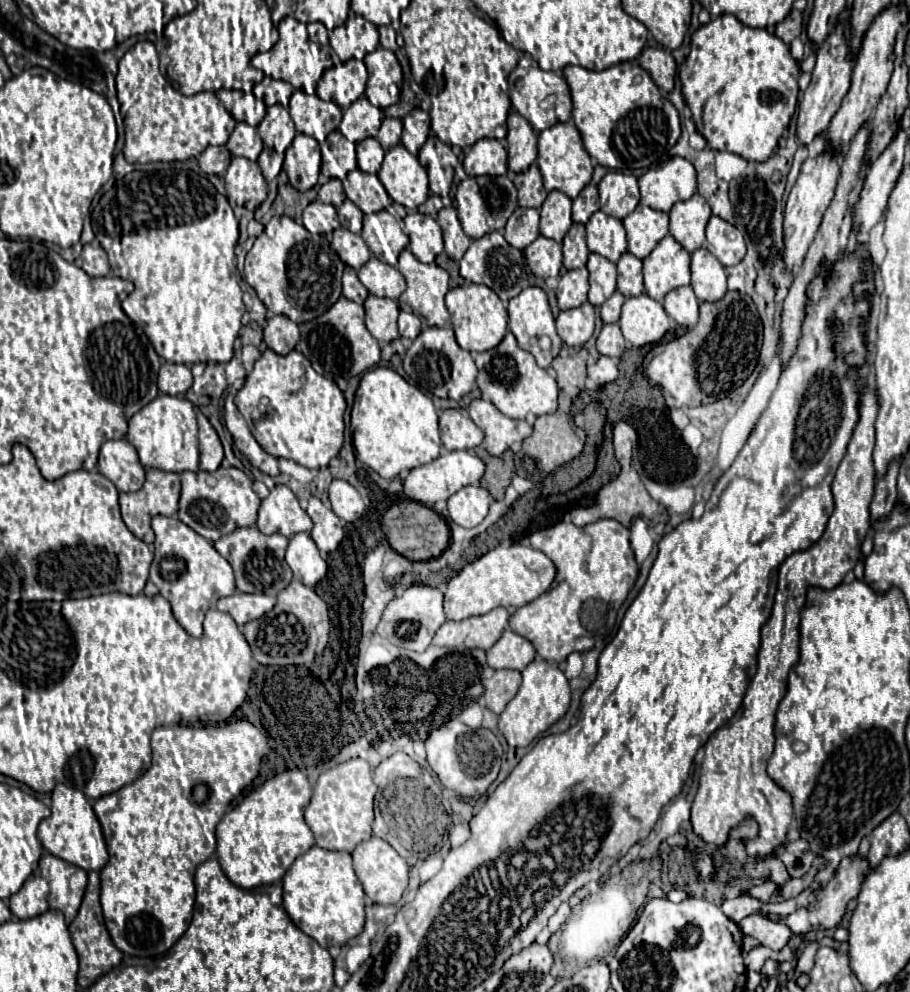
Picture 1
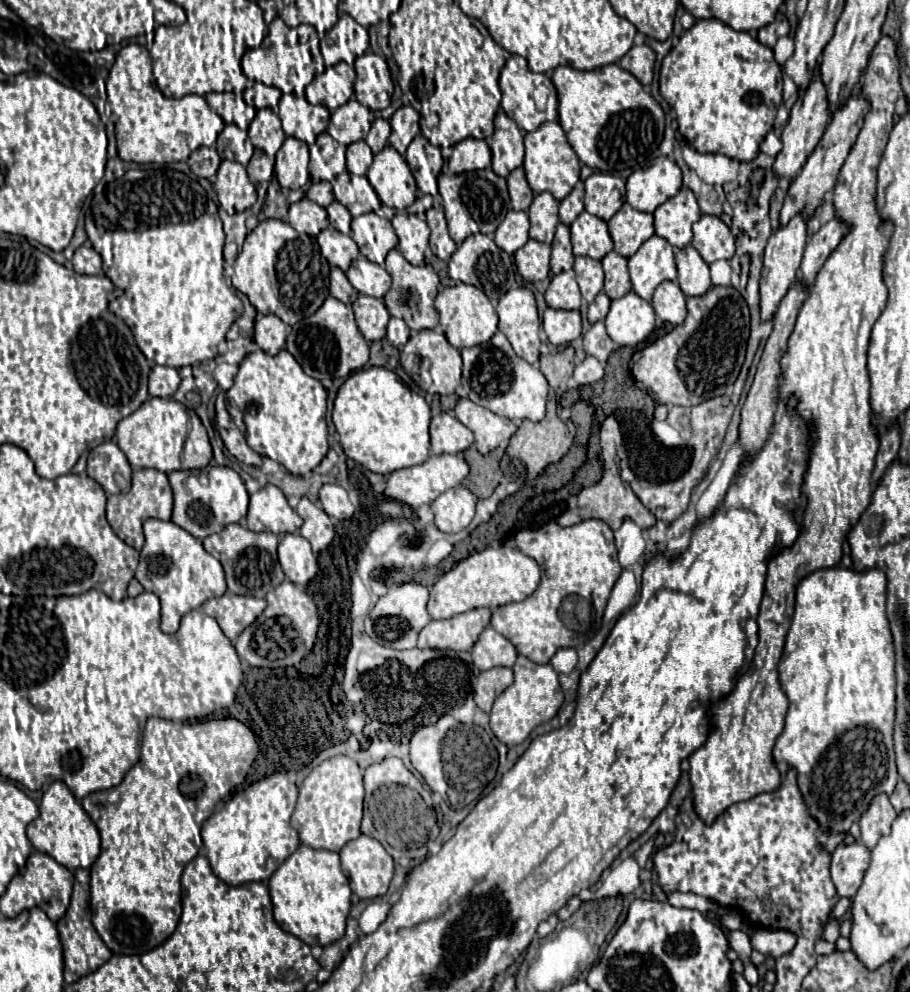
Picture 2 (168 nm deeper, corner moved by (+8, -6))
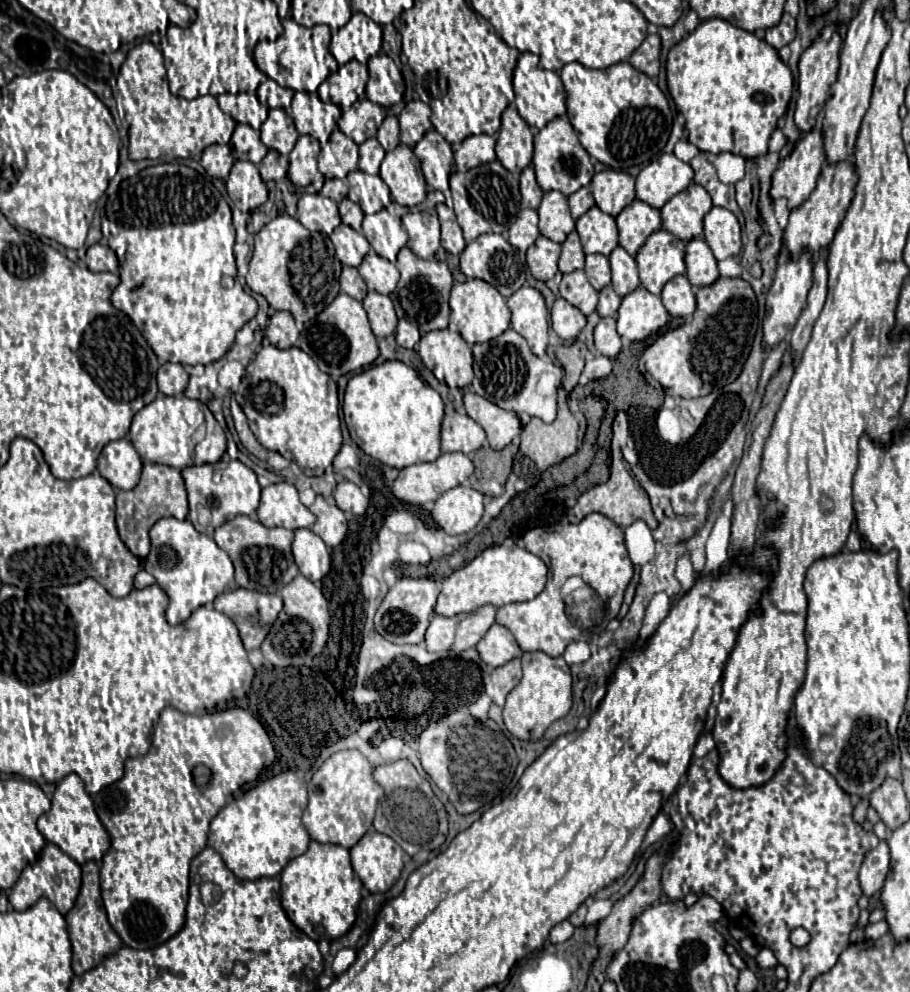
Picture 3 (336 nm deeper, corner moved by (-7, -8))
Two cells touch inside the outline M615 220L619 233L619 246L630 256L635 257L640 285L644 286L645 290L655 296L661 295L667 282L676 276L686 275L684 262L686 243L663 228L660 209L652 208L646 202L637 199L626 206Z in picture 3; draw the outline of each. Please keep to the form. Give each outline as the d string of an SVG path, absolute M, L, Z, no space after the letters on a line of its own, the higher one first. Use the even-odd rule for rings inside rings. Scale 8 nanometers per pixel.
M634 200L615 219L619 233L619 246L635 257L648 237L663 229L660 209L646 202Z
M665 228L648 237L635 256L640 285L658 296L672 278L686 275L685 248L686 243L667 232Z

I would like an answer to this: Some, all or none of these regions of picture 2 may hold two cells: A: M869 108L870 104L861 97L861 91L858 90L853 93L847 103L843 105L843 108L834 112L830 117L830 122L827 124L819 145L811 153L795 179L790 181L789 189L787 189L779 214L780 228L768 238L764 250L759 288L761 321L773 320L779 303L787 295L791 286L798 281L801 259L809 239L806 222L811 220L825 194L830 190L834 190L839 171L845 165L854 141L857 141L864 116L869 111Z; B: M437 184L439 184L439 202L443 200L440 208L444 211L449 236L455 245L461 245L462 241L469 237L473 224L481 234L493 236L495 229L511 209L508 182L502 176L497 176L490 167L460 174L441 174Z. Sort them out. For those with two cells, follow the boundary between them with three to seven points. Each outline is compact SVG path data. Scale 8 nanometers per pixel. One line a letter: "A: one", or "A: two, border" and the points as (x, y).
A: two, border (805, 222), (800, 215), (795, 215), (788, 222), (780, 225)
B: one

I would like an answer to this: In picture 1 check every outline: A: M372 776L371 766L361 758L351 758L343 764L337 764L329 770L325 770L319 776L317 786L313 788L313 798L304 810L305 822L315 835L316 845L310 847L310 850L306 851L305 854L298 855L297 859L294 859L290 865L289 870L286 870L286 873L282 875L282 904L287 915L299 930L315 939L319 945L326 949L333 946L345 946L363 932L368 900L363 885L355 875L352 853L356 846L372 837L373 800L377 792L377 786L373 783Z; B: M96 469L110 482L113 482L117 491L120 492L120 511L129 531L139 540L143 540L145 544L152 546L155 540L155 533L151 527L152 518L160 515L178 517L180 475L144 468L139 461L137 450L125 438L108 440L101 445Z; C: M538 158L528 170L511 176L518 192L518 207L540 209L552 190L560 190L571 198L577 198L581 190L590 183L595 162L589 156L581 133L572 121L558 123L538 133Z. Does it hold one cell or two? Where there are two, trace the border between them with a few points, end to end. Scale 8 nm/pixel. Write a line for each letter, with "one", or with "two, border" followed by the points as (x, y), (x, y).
A: two, border (315, 845), (325, 849), (351, 853)
B: two, border (146, 469), (144, 483), (139, 489), (122, 491), (120, 493)
C: two, border (535, 163), (538, 165), (543, 187), (548, 192)

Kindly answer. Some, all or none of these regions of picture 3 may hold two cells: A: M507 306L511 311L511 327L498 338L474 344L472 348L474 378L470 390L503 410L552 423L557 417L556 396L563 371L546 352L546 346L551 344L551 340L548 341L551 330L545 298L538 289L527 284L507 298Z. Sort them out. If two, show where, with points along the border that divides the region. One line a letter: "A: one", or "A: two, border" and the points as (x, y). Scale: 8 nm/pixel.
A: two, border (510, 327), (525, 339), (533, 353), (542, 357), (546, 352)

